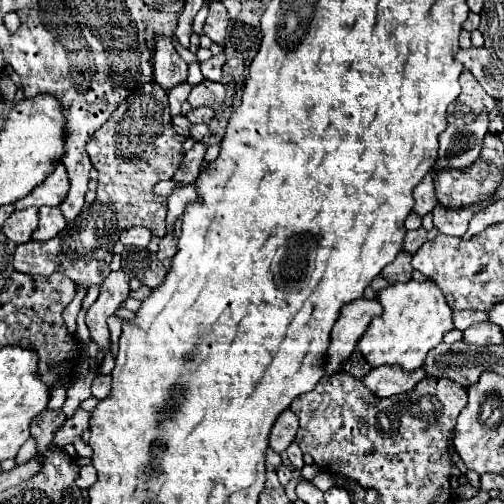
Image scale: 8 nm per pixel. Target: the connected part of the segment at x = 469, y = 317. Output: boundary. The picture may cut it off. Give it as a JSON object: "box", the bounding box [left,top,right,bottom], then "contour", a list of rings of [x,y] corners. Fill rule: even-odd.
{"box":[454,311,488,331],"contour":[[[454,311],[454,325],[460,331],[464,331],[480,321],[488,321],[488,313],[484,313],[484,311],[458,311],[456,313]]]}

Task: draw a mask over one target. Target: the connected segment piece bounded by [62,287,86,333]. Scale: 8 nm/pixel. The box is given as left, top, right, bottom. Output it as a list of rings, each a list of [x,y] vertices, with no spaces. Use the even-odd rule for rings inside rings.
[[[78,287],[76,299],[64,309],[64,315],[62,315],[62,317],[64,317],[64,323],[66,323],[66,327],[70,329],[70,333],[76,333],[76,315],[80,313],[80,303],[82,303],[84,295],[86,295],[86,289]]]

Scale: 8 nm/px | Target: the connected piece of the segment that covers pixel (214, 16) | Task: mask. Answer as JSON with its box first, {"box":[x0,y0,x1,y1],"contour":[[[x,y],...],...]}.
{"box":[204,1,230,43],"contour":[[[212,1],[210,3],[210,13],[208,13],[206,23],[204,23],[204,33],[214,43],[224,43],[228,23],[230,23],[230,19],[228,19],[228,13],[226,13],[224,5],[220,1]]]}

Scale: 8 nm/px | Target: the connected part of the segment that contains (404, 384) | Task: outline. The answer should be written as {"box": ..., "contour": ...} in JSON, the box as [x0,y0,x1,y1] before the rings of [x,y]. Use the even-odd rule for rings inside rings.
{"box":[362,365,426,397],"contour":[[[382,365],[376,367],[372,371],[368,371],[362,377],[362,383],[376,393],[378,397],[392,397],[398,393],[406,393],[410,391],[418,381],[422,381],[426,375],[422,369],[416,371],[404,371],[400,367],[390,367],[390,365]]]}

